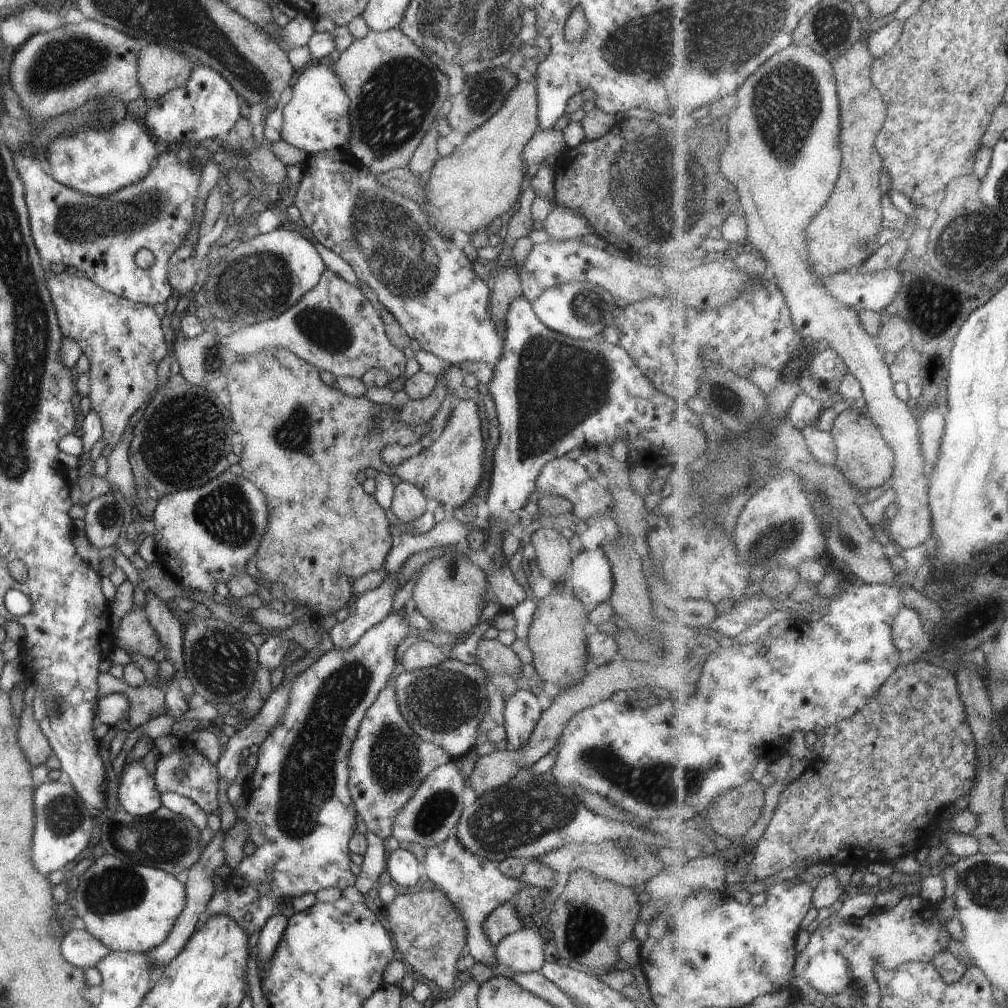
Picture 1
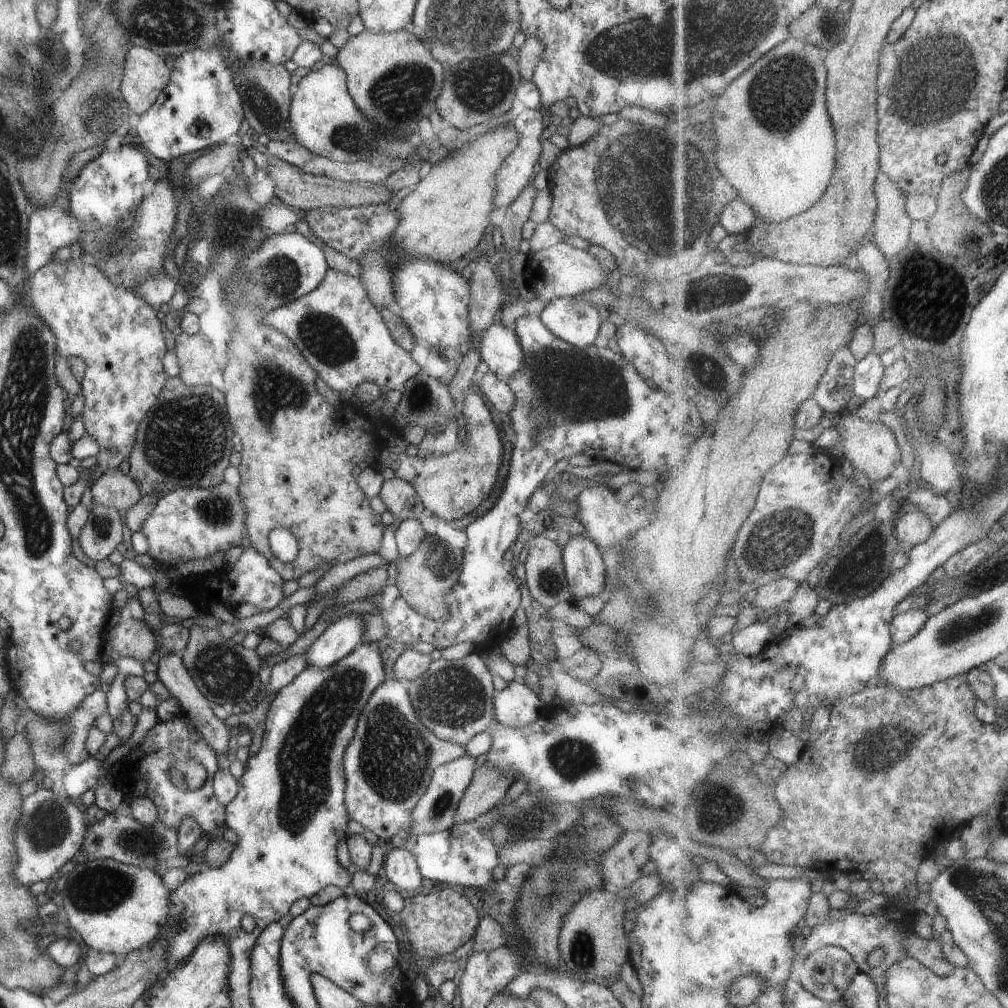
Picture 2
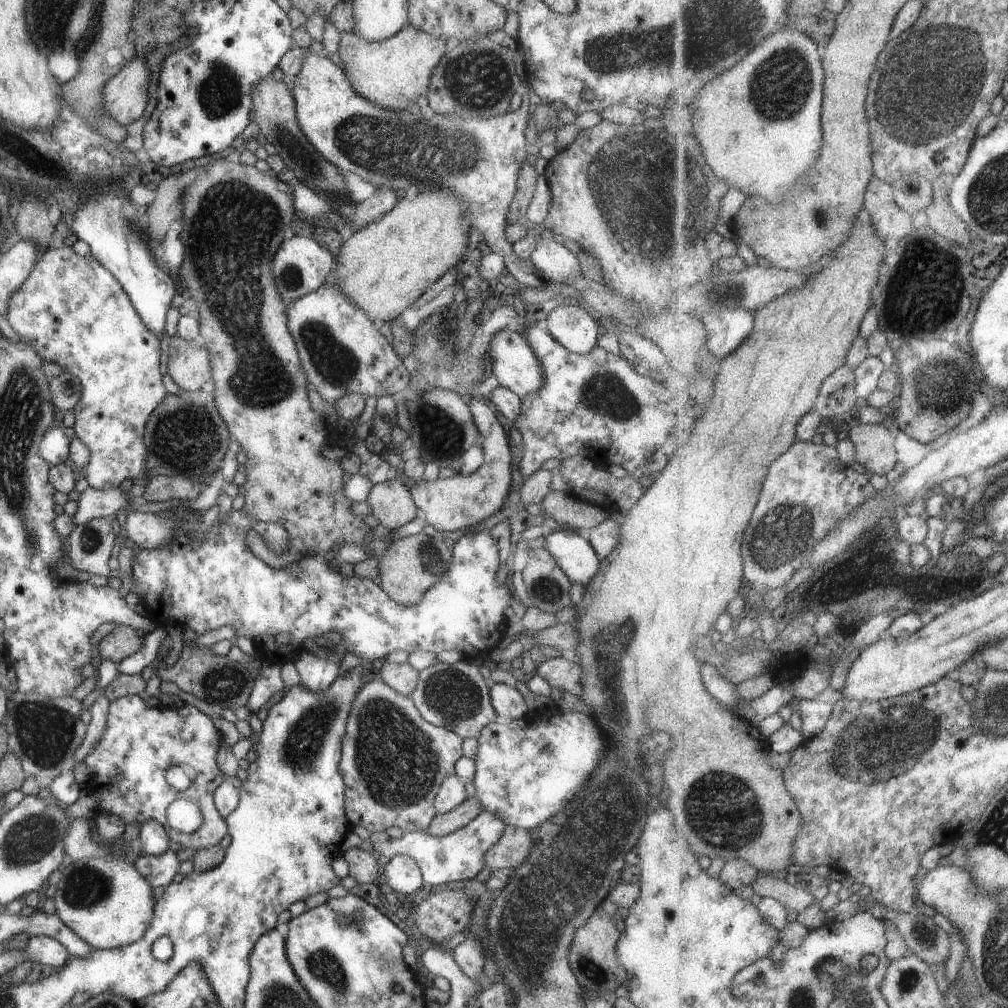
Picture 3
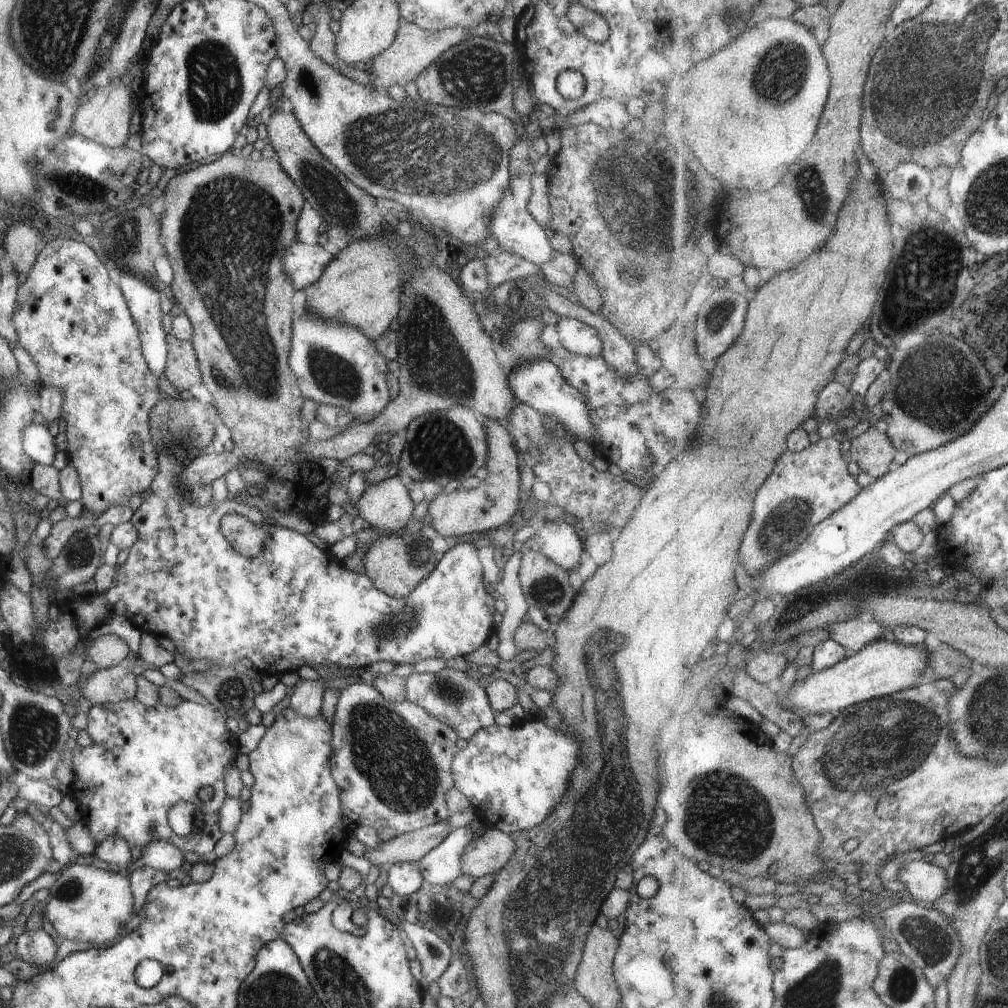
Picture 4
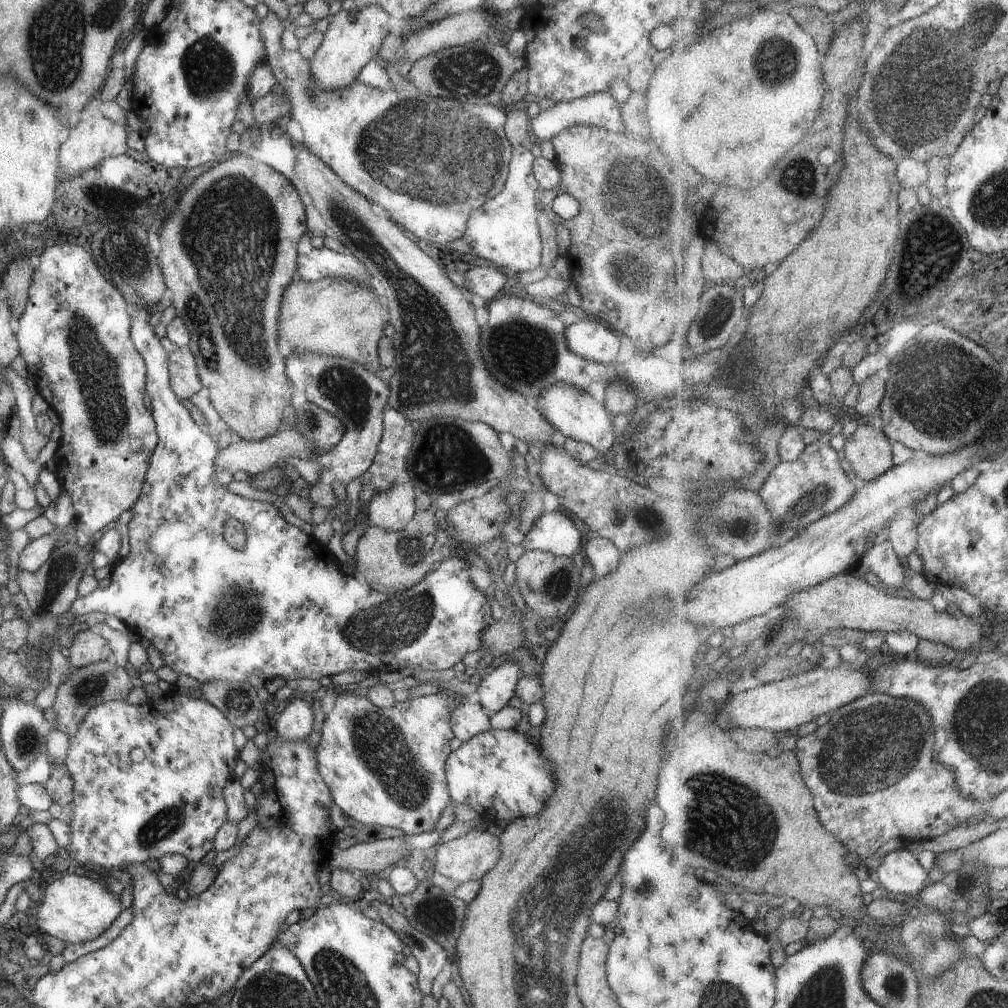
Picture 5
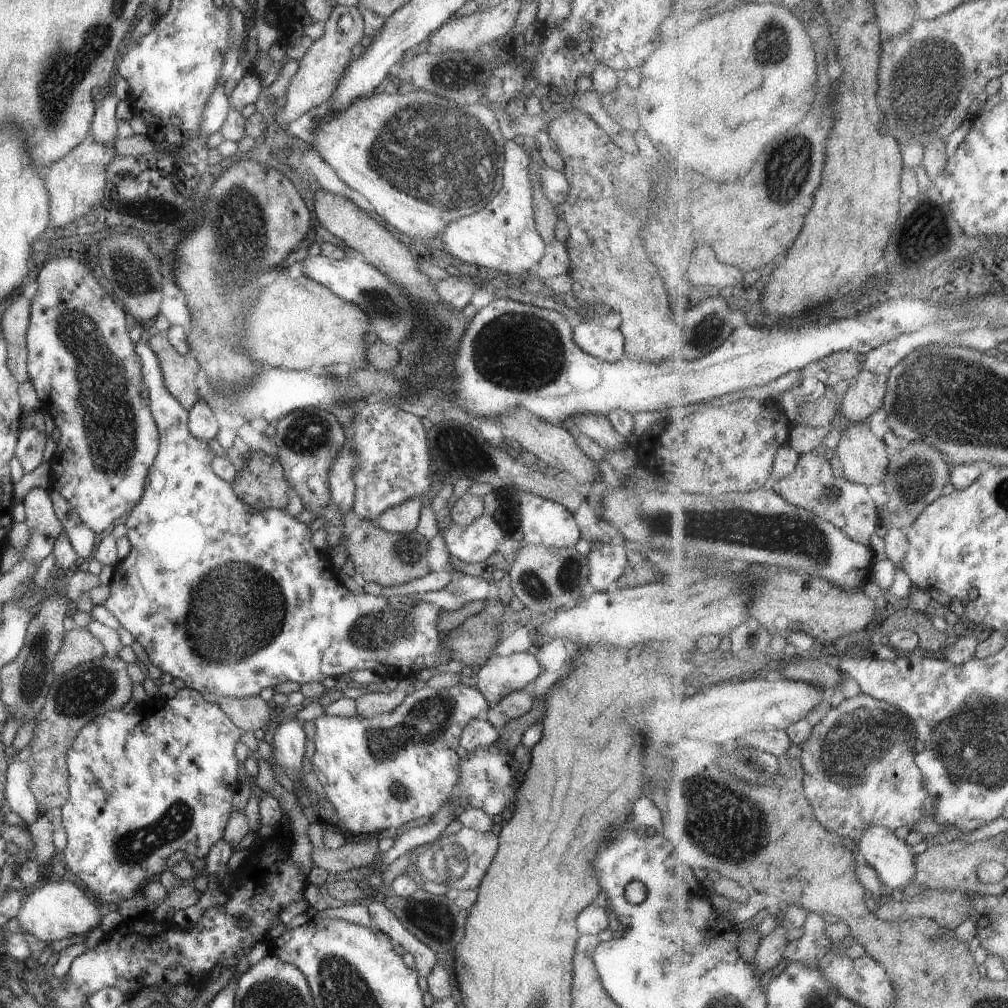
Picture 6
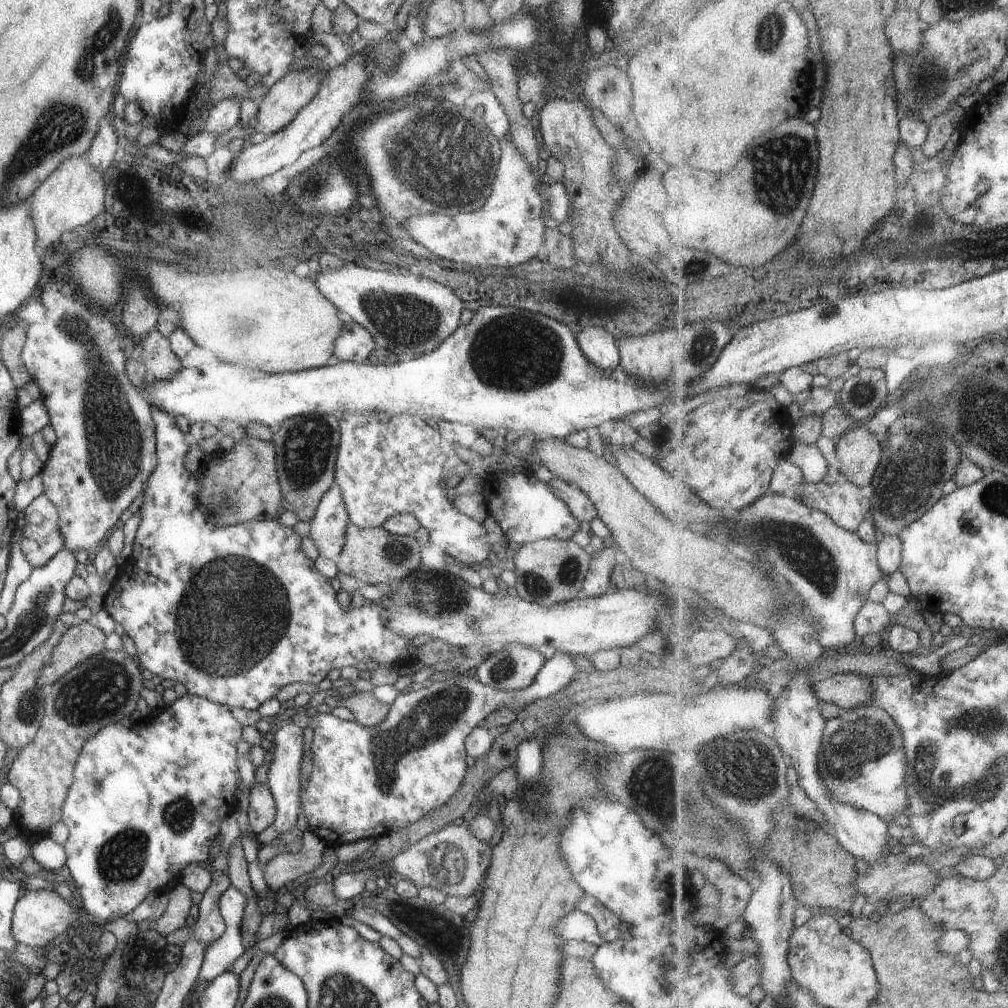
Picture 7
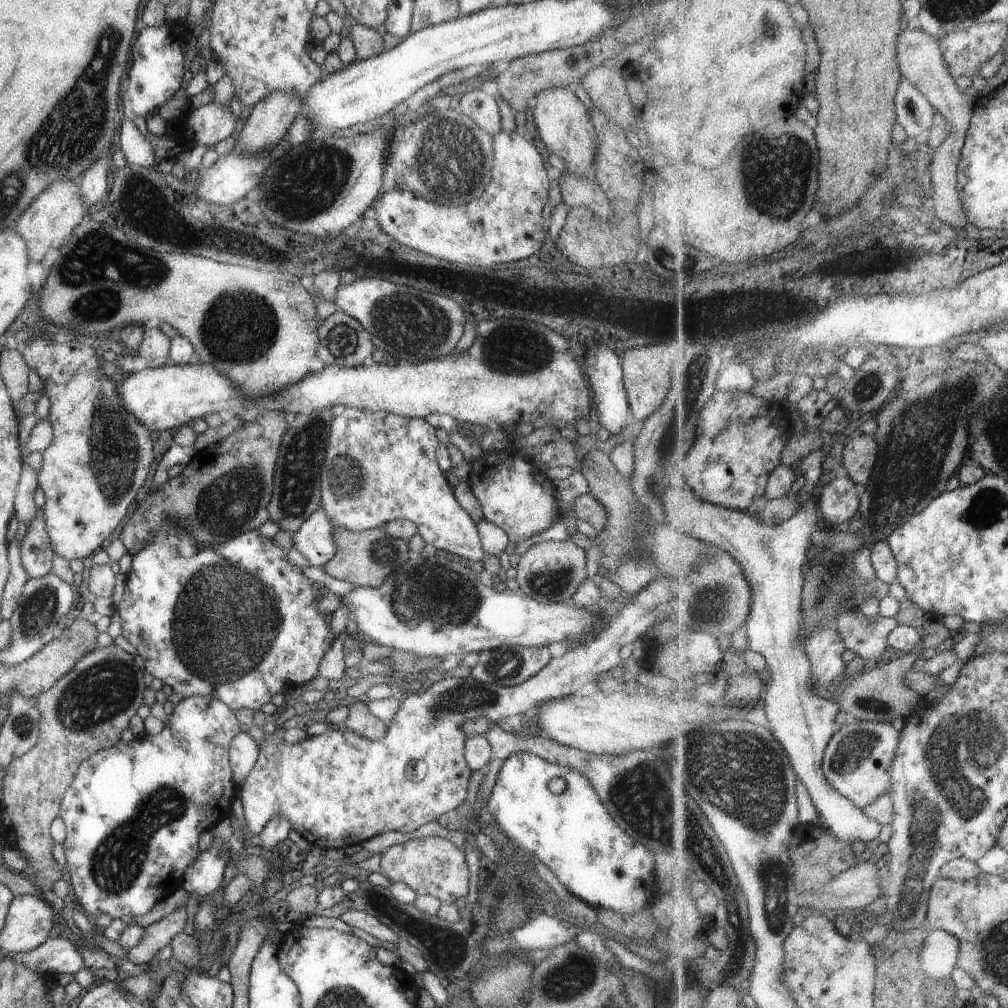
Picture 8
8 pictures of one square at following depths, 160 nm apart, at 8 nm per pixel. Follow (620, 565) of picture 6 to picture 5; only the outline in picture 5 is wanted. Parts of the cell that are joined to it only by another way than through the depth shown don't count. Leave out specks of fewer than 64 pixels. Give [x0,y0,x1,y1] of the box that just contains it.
[583,537,621,578]

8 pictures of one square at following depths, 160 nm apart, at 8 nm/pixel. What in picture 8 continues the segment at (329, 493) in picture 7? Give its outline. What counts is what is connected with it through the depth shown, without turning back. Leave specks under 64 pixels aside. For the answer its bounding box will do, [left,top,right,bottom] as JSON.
[293,506,335,567]

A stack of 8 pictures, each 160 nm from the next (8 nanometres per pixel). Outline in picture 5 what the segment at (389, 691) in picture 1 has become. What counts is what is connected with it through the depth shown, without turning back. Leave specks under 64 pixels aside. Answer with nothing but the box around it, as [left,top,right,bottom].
[316,689,463,835]

